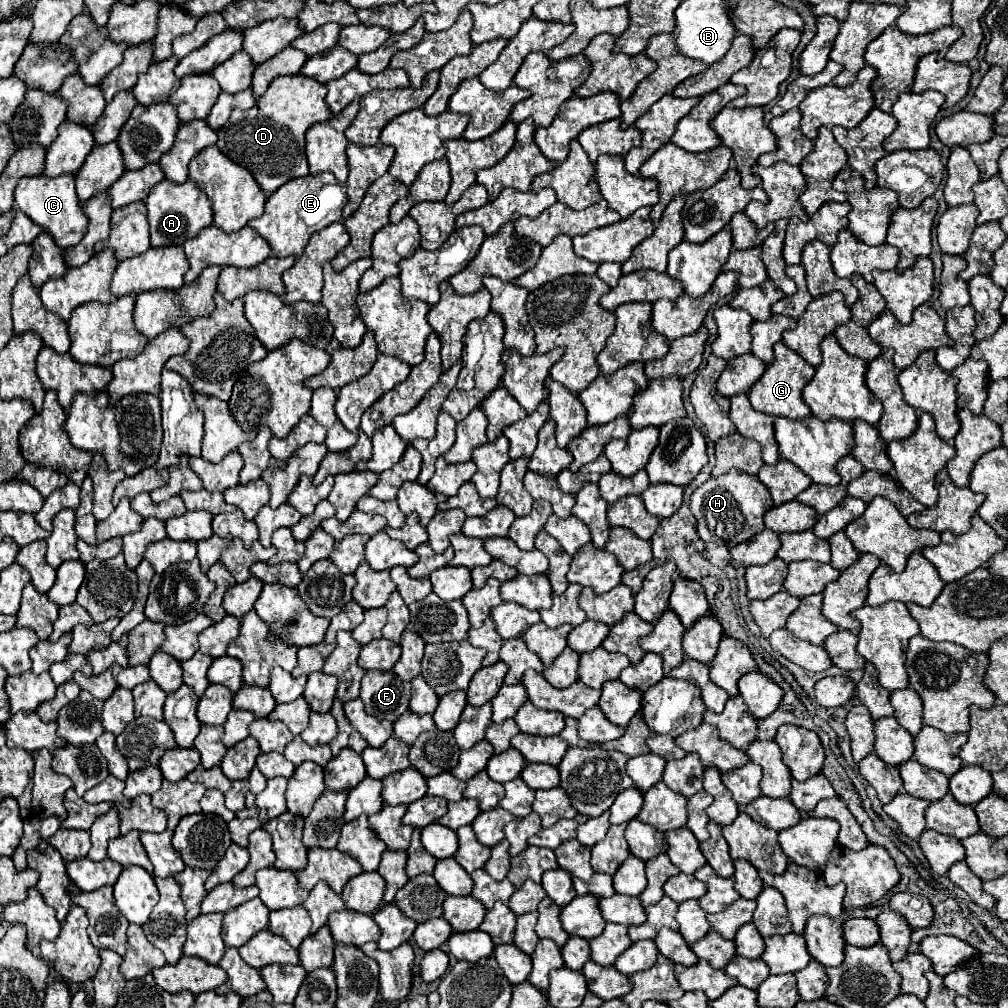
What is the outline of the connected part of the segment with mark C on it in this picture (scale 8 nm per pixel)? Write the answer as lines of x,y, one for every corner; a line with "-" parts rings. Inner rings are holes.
44,174
32,176
32,178
22,178
14,190
14,204
18,210
22,210
32,222
42,226
54,242
66,250
78,244
84,236
86,230
86,216
80,208
80,202
76,198
74,190
74,176
72,174
62,174
58,178
48,178

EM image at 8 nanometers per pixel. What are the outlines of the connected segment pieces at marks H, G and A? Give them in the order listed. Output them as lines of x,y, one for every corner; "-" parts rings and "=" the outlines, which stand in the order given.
730,470
720,478
706,480
690,496
690,510
696,518
698,536
704,542
724,544
728,548
744,540
750,540
752,536
762,532
766,528
762,522
762,516
770,508
772,508
772,498
768,488
756,476
738,472
738,470
=
778,342
774,344
774,362
766,368
762,378
750,388
748,398
750,404
770,416
784,416
784,418
804,418
810,414
810,408
802,400
802,388
812,380
814,376
814,366
806,364
798,352
790,350
786,344
=
162,180
148,194
146,208
148,208
150,238
154,248
182,246
186,240
198,236
202,228
212,224
212,204
192,180
186,180
184,184
174,184
174,182
170,184
170,180

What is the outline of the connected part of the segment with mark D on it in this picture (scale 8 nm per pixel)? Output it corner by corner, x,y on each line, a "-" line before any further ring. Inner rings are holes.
302,74
278,76
266,94
258,98
250,110
234,110
228,122
218,130
218,150
232,162
246,168
260,184
262,192
270,196
282,184
308,174
304,154
304,132
316,124
326,122
332,114
326,104
326,86

